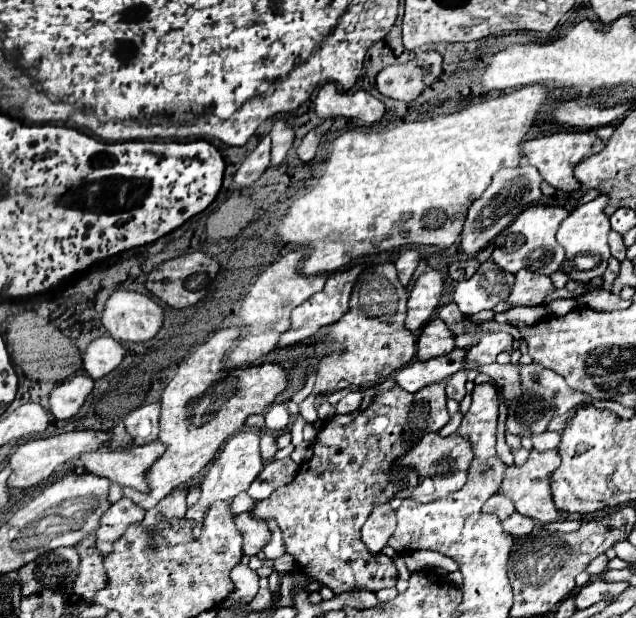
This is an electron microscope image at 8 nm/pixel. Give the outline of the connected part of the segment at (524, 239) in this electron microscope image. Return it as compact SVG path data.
M529 206L525 208L517 220L507 226L507 230L503 230L503 234L499 234L493 244L493 262L511 272L517 274L519 270L531 270L537 274L553 274L559 270L561 262L563 262L563 248L557 244L555 240L555 232L559 228L559 224L563 222L563 218L567 218L567 210L559 208L559 206Z

